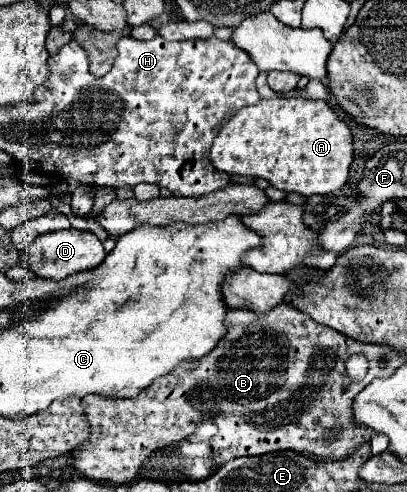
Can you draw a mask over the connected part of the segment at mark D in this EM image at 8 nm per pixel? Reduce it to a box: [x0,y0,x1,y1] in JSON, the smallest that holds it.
[24,229,106,279]

